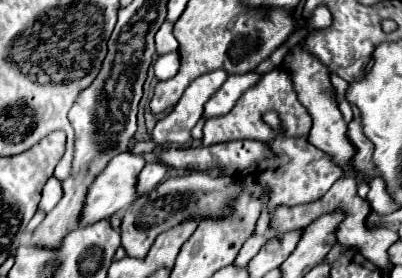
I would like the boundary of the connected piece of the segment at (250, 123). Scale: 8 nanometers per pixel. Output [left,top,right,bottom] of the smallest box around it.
[202,69,312,147]

